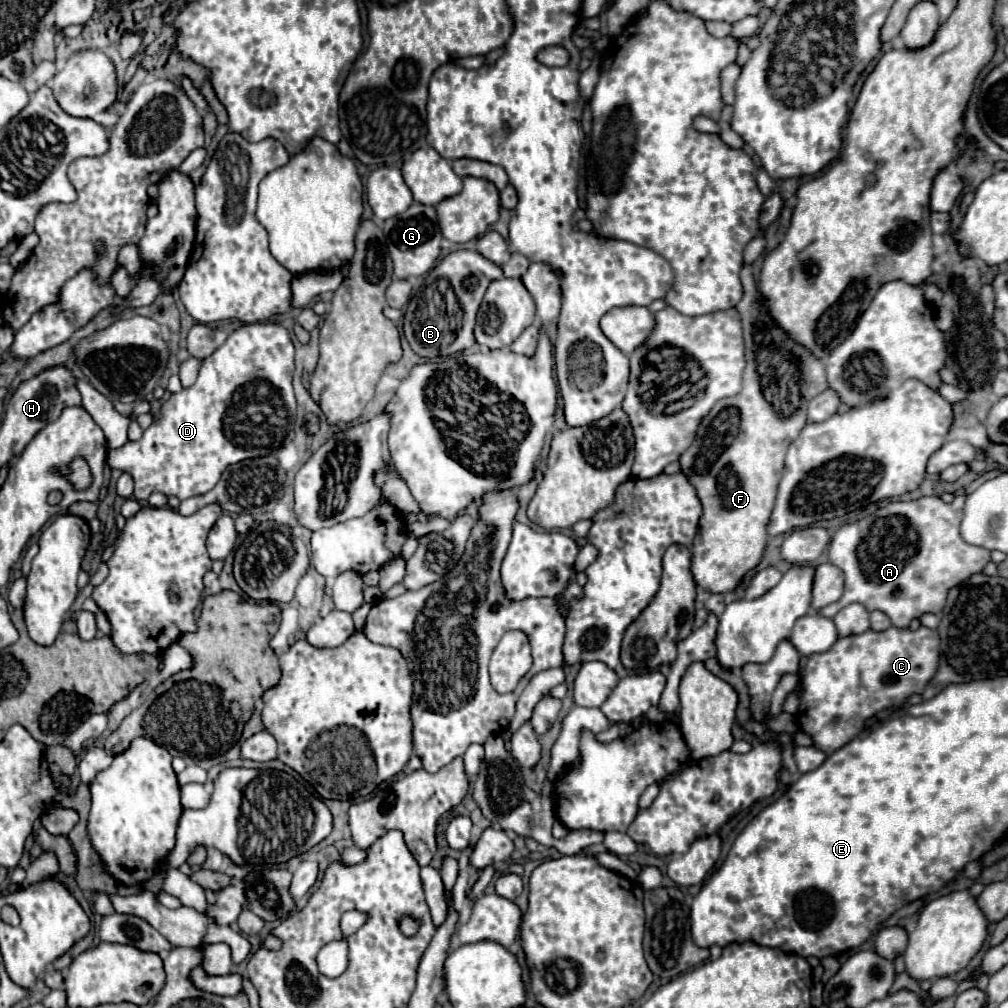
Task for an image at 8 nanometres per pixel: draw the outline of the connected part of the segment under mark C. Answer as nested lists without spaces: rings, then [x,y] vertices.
[[[890,627],[882,633],[868,629],[860,635],[840,637],[826,653],[814,653],[808,657],[800,689],[800,709],[796,713],[800,731],[812,737],[816,749],[824,751],[826,755],[832,755],[836,749],[852,741],[862,731],[864,721],[870,719],[874,713],[888,707],[900,707],[910,695],[922,693],[926,683],[936,673],[938,657],[940,657],[940,637],[936,629],[928,627],[920,627],[916,631]]]

